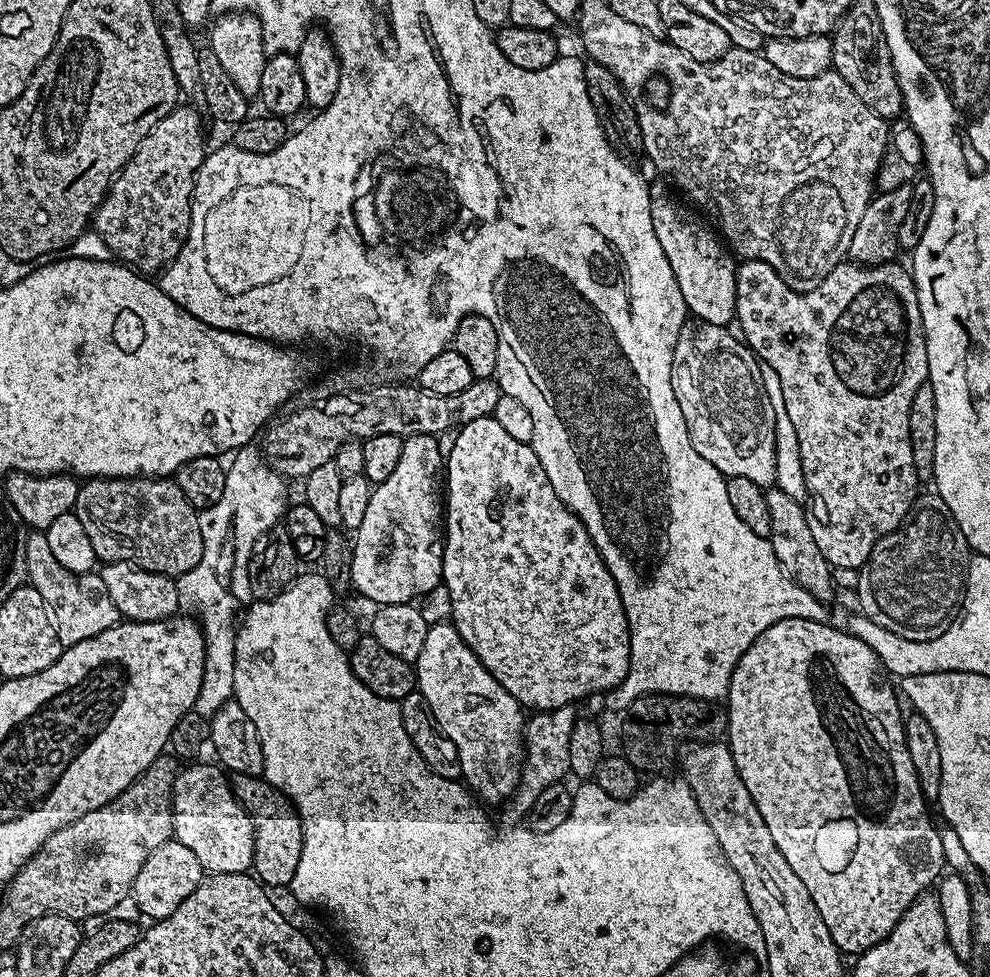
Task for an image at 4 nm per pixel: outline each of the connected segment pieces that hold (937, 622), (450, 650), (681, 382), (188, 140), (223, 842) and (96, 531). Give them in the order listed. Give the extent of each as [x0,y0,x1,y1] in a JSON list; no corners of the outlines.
[[854,494,970,640],[414,622,525,805],[672,319,777,486],[94,106,206,274],[172,763,254,875],[74,476,202,578]]

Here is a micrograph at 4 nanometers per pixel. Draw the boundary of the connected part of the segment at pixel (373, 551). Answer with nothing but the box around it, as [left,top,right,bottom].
[350,434,446,605]

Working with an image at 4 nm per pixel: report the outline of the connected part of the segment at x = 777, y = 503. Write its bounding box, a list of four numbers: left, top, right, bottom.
[766,487,834,601]

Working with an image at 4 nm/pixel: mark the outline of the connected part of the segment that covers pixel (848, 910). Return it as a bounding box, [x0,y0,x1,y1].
[726,618,946,954]

